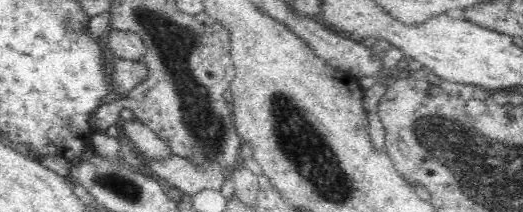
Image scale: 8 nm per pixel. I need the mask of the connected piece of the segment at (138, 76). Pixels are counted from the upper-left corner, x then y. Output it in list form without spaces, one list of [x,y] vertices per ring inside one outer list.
[[[115,57],[113,66],[114,73],[112,74],[110,88],[111,92],[117,93],[119,96],[121,94],[127,95],[147,78],[147,65],[143,61]]]

